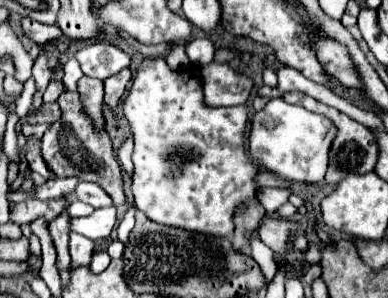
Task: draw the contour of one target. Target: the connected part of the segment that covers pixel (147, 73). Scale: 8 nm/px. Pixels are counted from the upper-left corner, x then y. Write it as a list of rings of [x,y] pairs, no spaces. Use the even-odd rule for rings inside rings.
[[[155,57],[155,59],[143,59],[141,65],[135,69],[133,75],[133,83],[131,89],[123,101],[123,113],[131,125],[133,131],[133,139],[135,139],[135,149],[133,149],[133,177],[131,177],[131,193],[135,199],[135,207],[139,211],[143,211],[151,221],[161,223],[161,225],[171,225],[177,229],[185,229],[191,233],[201,233],[201,235],[211,235],[211,237],[231,237],[235,231],[235,223],[233,217],[237,213],[237,209],[241,209],[241,205],[245,207],[259,191],[255,179],[257,179],[257,165],[251,161],[247,149],[245,149],[245,127],[249,121],[249,107],[247,105],[237,105],[237,107],[211,107],[205,103],[203,99],[203,87],[201,87],[201,73],[199,73],[199,65],[187,65],[183,69],[169,69],[169,65],[165,63],[163,57]],[[143,169],[153,169],[147,175],[143,175]],[[197,169],[209,169],[209,177]]]

